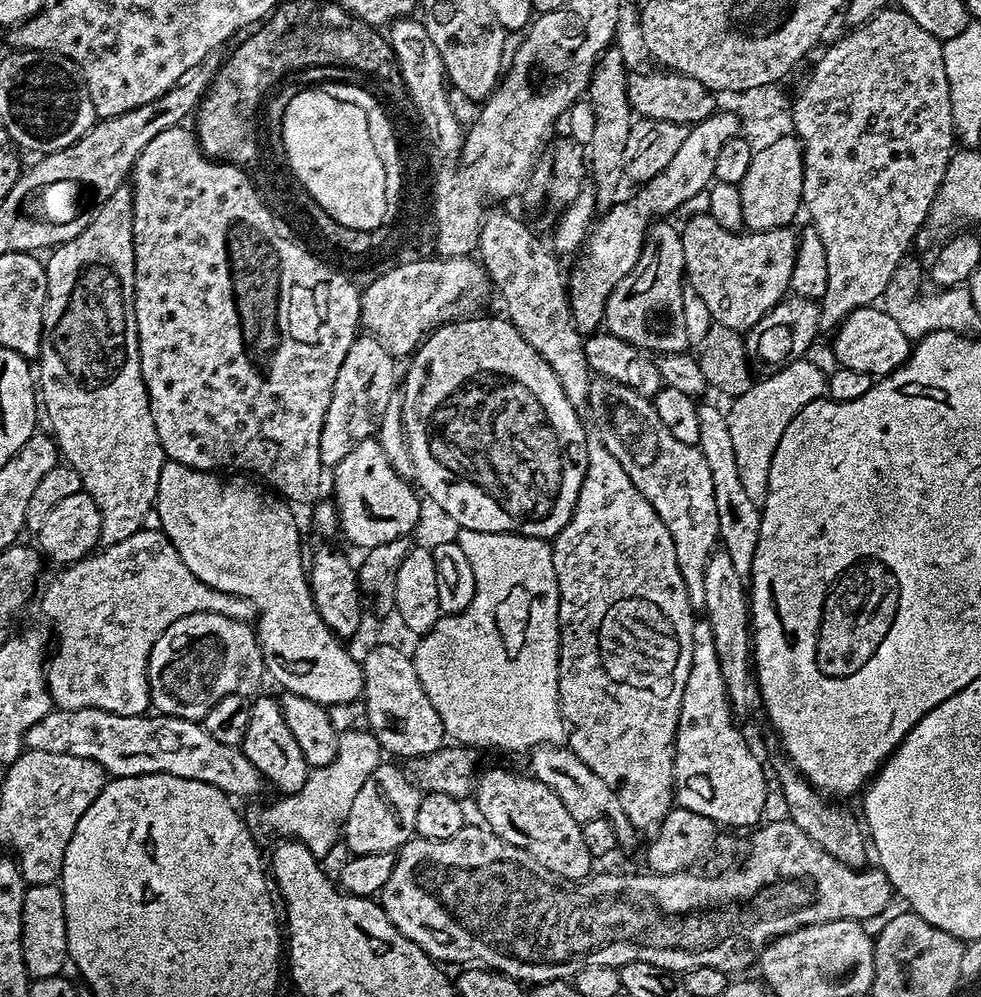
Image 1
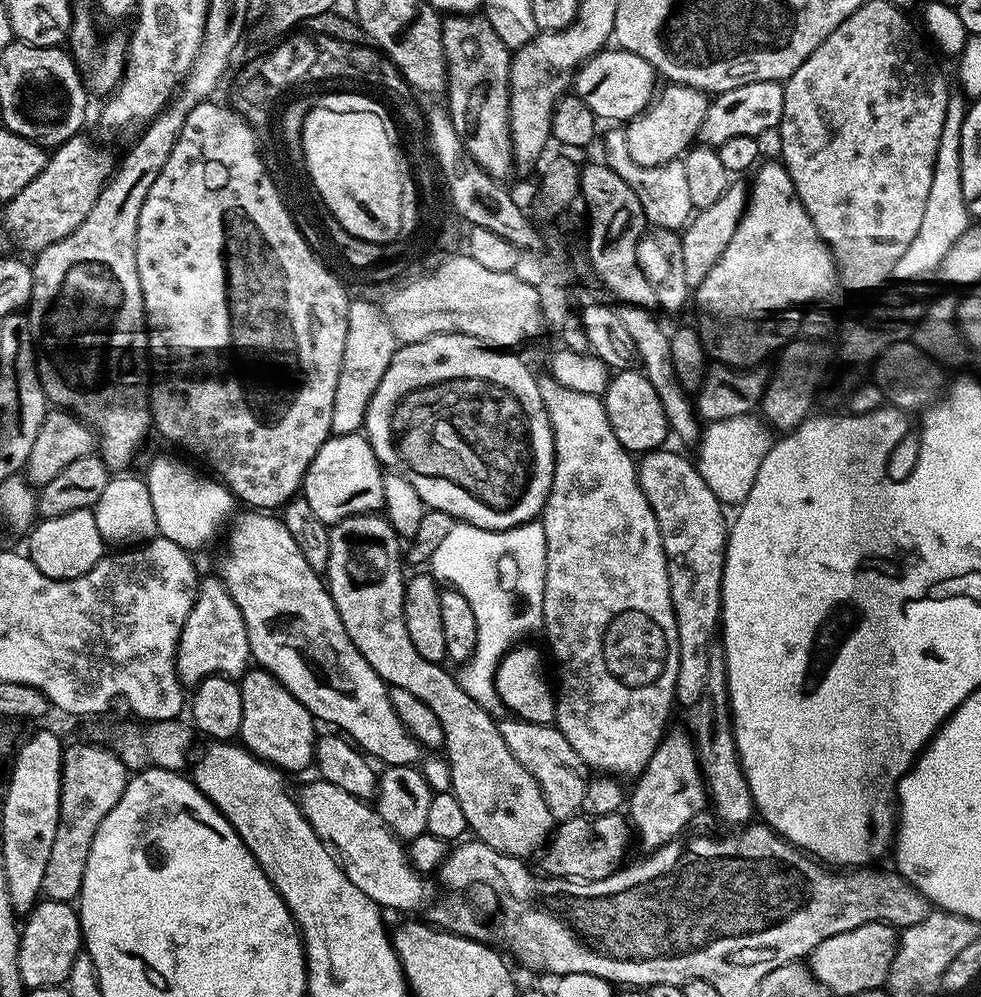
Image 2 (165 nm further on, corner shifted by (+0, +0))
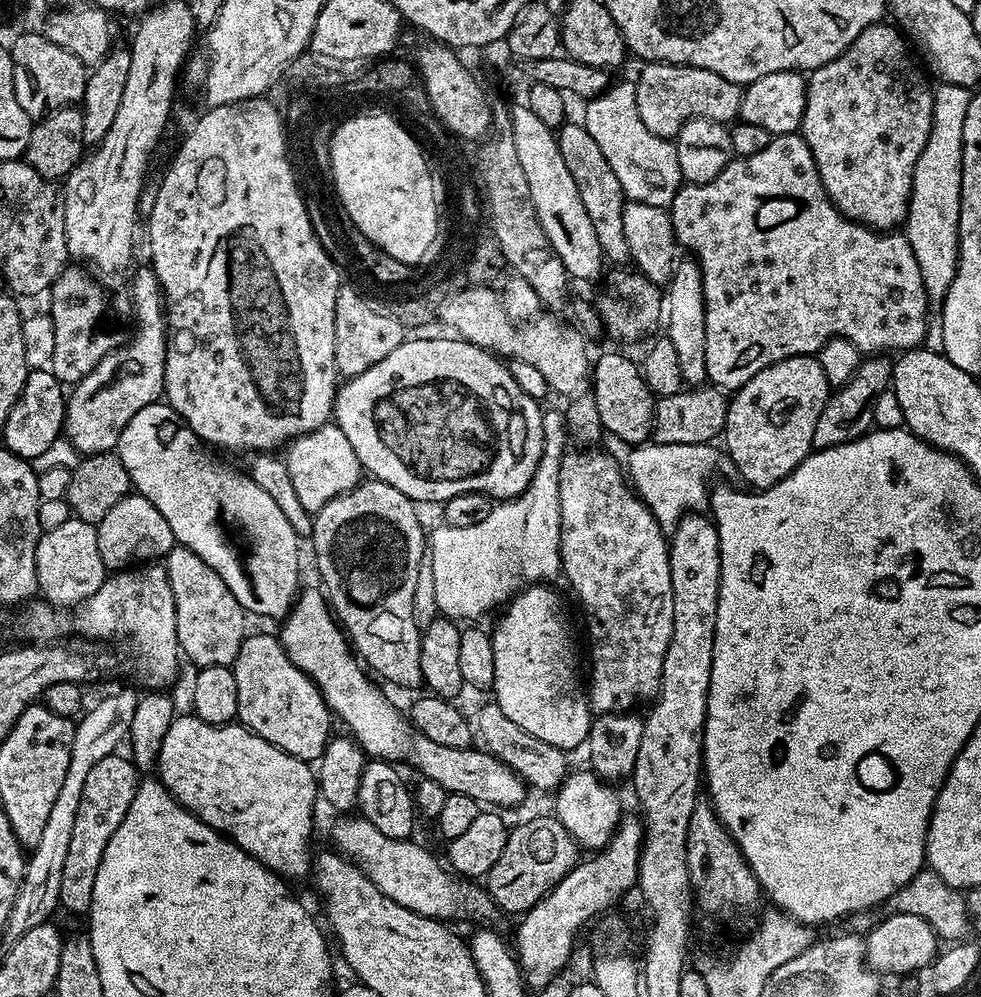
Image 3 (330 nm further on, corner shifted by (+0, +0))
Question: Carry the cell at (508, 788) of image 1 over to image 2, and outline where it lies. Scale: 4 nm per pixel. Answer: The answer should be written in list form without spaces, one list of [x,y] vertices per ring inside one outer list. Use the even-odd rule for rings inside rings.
[[[365,514],[348,516],[345,520],[331,525],[328,541],[330,554],[326,583],[328,593],[331,594],[334,606],[342,618],[346,634],[354,642],[362,658],[366,658],[368,665],[384,679],[385,684],[392,688],[405,688],[410,690],[410,694],[414,694],[414,698],[422,698],[422,702],[426,702],[426,706],[434,710],[438,722],[442,722],[442,752],[448,761],[450,791],[454,798],[458,798],[458,803],[466,814],[468,832],[486,846],[507,856],[528,858],[535,848],[543,849],[554,831],[554,821],[538,782],[532,777],[530,770],[526,770],[526,766],[522,766],[522,762],[518,762],[518,758],[510,754],[510,746],[502,742],[499,723],[495,719],[492,721],[489,709],[474,702],[474,698],[470,698],[470,694],[462,690],[459,679],[444,669],[443,663],[426,662],[426,658],[422,658],[422,654],[414,650],[414,642],[410,642],[410,633],[406,630],[404,617],[406,564],[402,559],[402,539],[399,533],[386,515]]]

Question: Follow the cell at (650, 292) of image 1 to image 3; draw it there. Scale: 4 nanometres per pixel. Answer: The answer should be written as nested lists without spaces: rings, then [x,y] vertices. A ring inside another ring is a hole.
[[[565,122],[556,132],[558,150],[562,150],[562,158],[570,174],[574,174],[574,186],[578,186],[578,194],[582,198],[582,206],[586,206],[586,214],[590,214],[590,222],[594,226],[594,234],[598,234],[598,246],[602,246],[605,257],[612,260],[613,265],[624,266],[629,263],[628,247],[626,246],[626,233],[622,230],[622,210],[626,203],[622,183],[606,162],[601,147],[594,142],[588,129],[583,123]]]

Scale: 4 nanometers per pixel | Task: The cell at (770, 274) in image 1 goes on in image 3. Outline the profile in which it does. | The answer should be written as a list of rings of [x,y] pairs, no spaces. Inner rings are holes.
[[[799,134],[773,136],[766,150],[758,150],[758,154],[733,158],[726,166],[726,170],[718,174],[718,178],[705,184],[685,183],[673,198],[670,215],[677,241],[683,247],[685,244],[693,252],[689,253],[700,266],[702,290],[706,302],[706,374],[715,387],[721,390],[740,388],[746,382],[750,382],[754,374],[786,358],[819,353],[820,347],[836,336],[849,340],[861,354],[899,354],[924,344],[930,319],[928,313],[930,301],[926,294],[926,286],[922,282],[922,270],[918,266],[918,258],[914,258],[914,250],[907,235],[896,230],[873,230],[865,228],[863,224],[857,224],[854,220],[847,220],[832,205],[832,200],[826,194],[822,178],[810,154],[810,146],[806,146],[803,136]]]

